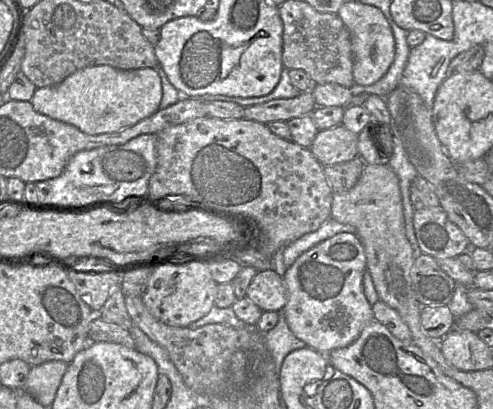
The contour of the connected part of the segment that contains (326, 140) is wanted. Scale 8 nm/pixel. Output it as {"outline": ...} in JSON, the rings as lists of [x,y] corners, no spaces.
{"outline":[[[342,125],[318,131],[309,147],[314,157],[323,165],[335,165],[358,156],[358,135]]]}

